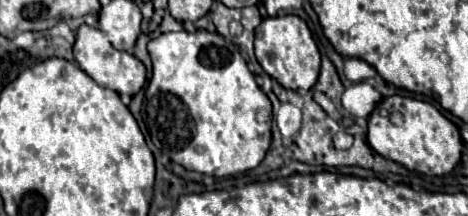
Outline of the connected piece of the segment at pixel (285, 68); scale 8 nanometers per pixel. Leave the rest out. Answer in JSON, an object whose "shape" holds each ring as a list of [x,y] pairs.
{"shape":[[[277,16],[263,18],[255,30],[255,56],[263,70],[275,78],[283,88],[309,90],[319,78],[321,54],[311,36],[309,26],[299,16]]]}

